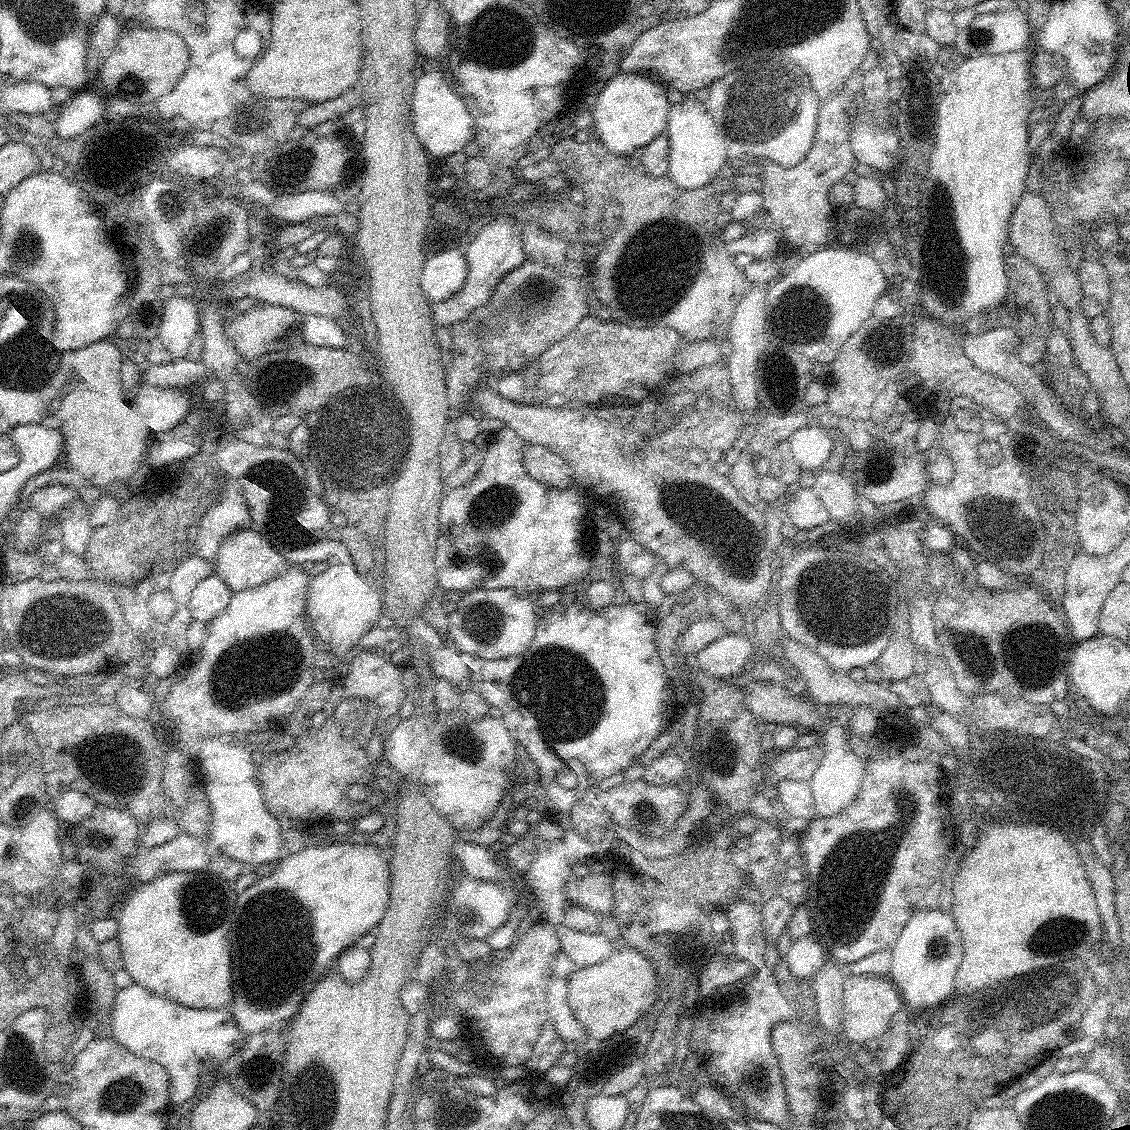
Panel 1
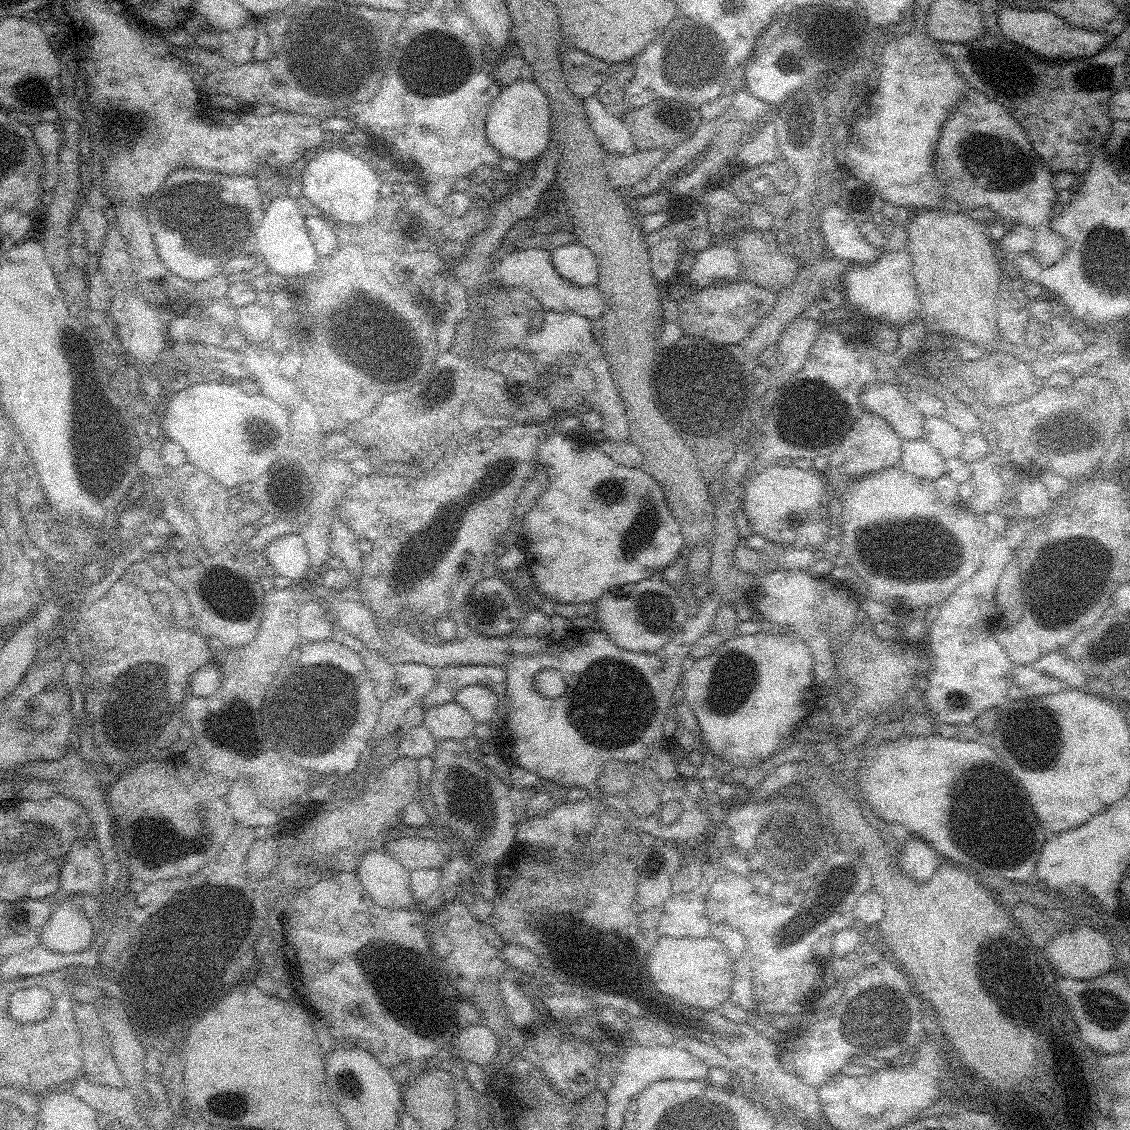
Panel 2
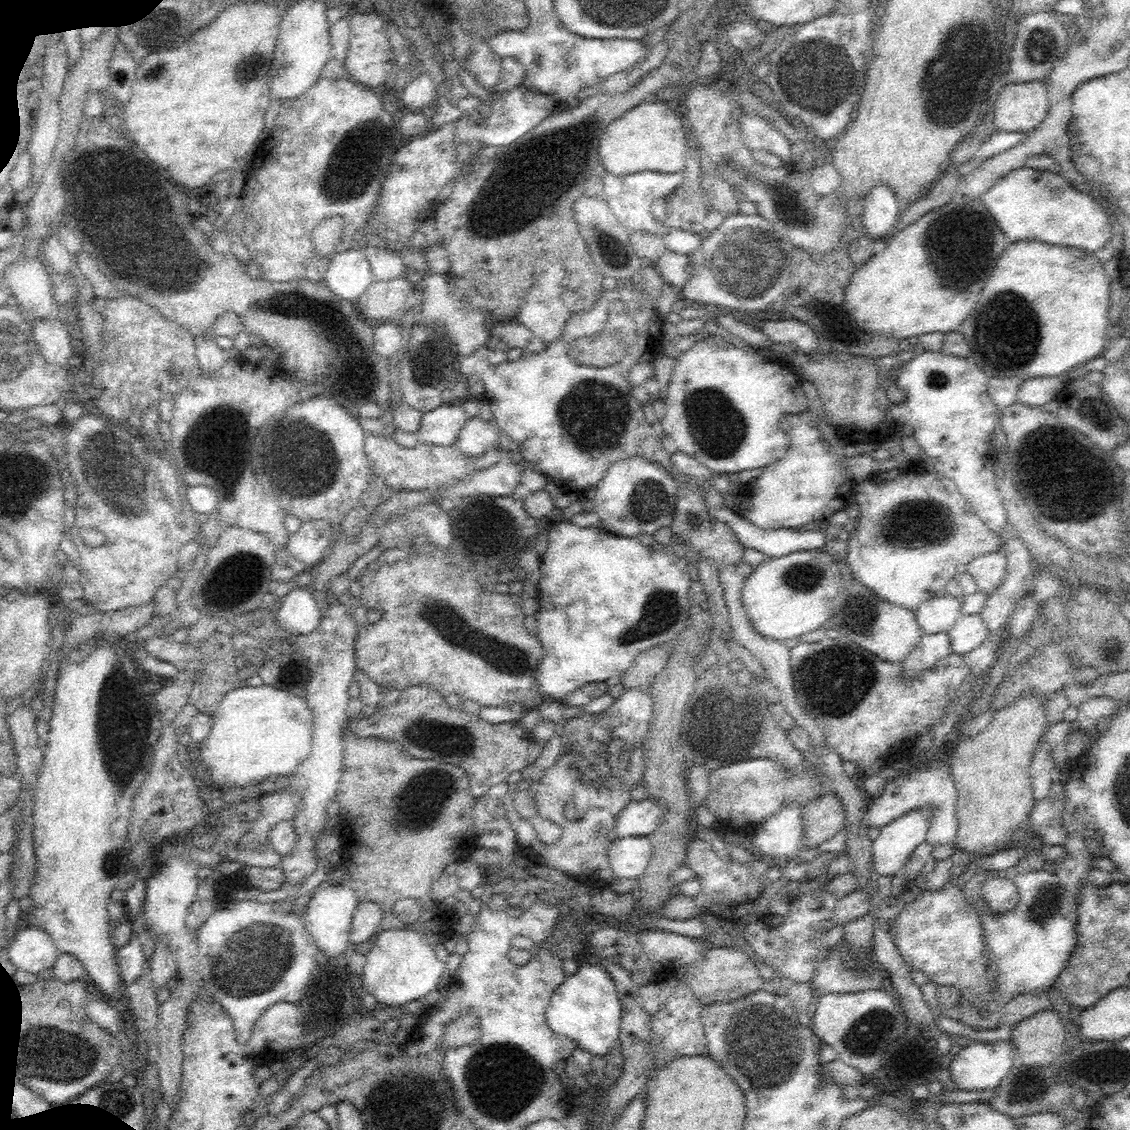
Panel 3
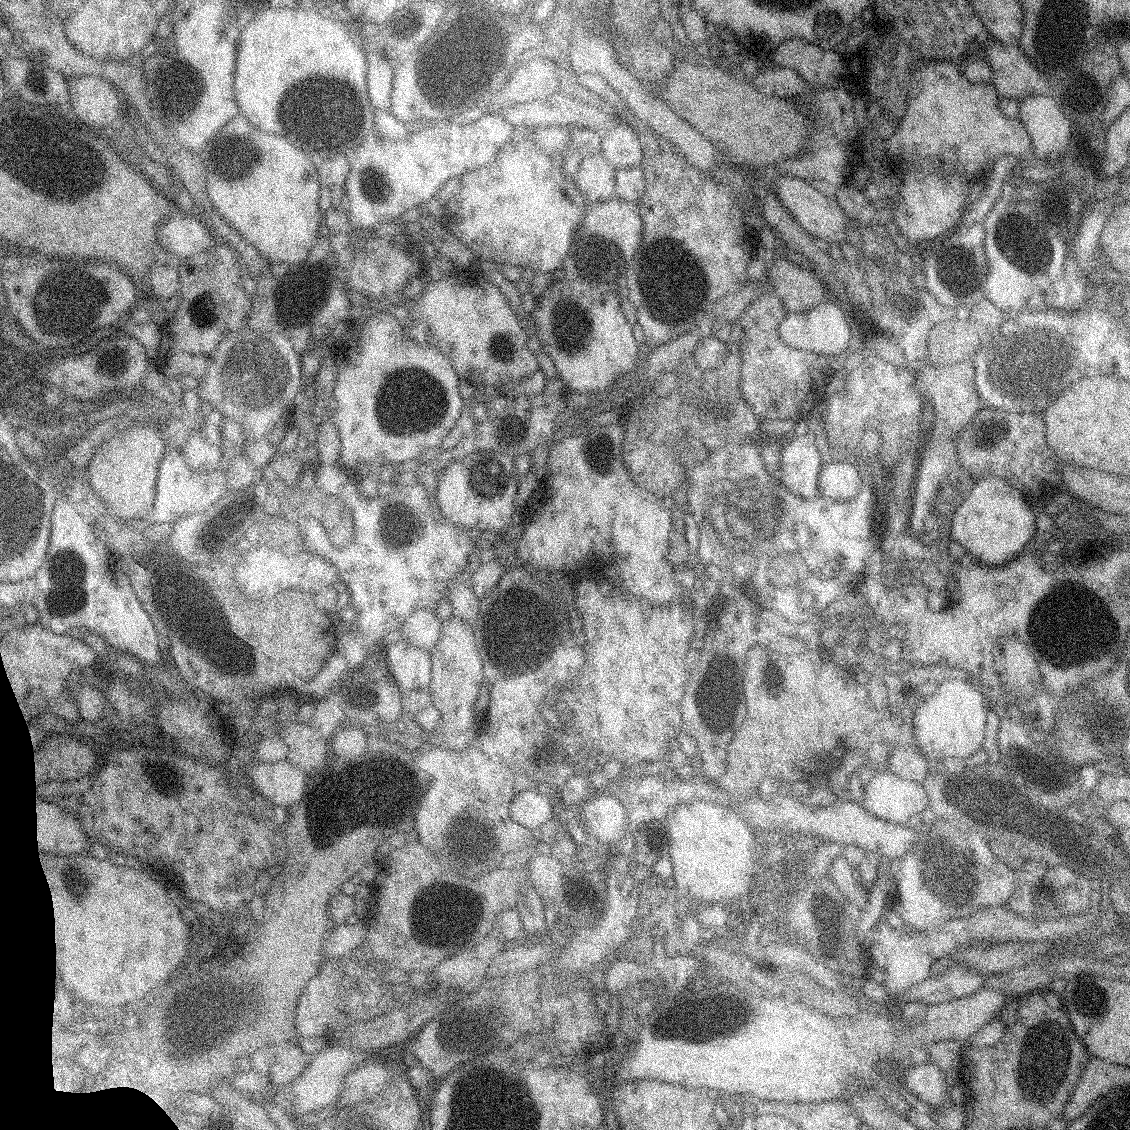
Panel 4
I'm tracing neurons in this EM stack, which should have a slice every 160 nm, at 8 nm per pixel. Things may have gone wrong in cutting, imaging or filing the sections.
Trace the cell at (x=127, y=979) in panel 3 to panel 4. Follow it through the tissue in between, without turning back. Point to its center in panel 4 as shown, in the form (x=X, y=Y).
(x=959, y=981)

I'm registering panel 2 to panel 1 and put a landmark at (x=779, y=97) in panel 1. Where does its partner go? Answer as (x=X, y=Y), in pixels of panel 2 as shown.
(x=191, y=218)

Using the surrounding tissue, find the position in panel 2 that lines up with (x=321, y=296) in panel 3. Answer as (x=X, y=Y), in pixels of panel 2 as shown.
(x=359, y=865)

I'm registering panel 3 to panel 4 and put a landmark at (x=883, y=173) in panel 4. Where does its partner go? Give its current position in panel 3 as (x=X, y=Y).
(x=951, y=892)

